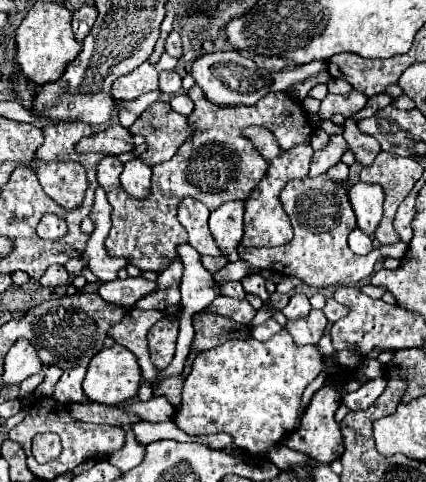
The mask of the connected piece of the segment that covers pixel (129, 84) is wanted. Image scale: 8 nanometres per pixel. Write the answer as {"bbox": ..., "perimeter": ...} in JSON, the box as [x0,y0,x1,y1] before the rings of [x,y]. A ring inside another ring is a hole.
{"bbox":[112,54,176,100],"perimeter":[[[162,54],[160,62],[156,66],[152,66],[150,62],[144,62],[142,66],[138,66],[130,74],[124,74],[122,78],[118,78],[114,82],[112,98],[114,100],[136,100],[142,94],[156,90],[158,74],[162,70],[174,70],[174,66],[176,66],[176,58],[172,58],[170,54]]]}

